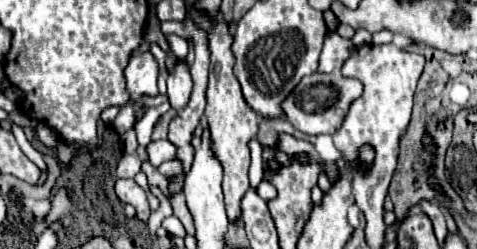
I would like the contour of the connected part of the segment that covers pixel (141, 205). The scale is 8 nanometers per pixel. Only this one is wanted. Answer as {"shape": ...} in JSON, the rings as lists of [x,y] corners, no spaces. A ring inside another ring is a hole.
{"shape":[[[120,178],[116,180],[116,196],[122,200],[122,202],[128,202],[136,208],[136,214],[142,222],[148,220],[150,216],[150,206],[148,206],[148,198],[146,198],[146,192],[132,180],[132,178]]]}

